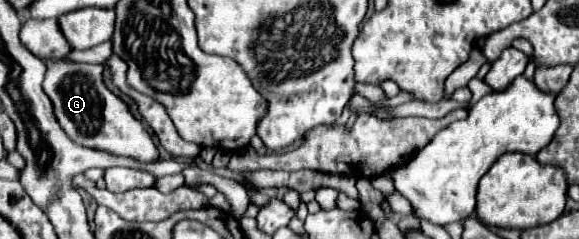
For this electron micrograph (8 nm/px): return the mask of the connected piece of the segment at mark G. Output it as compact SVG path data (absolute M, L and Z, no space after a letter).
M49 59L45 63L47 75L43 81L43 91L53 101L55 117L73 141L113 155L129 155L143 163L159 159L159 153L143 123L137 121L129 113L129 107L105 87L103 65L71 63L65 59Z

